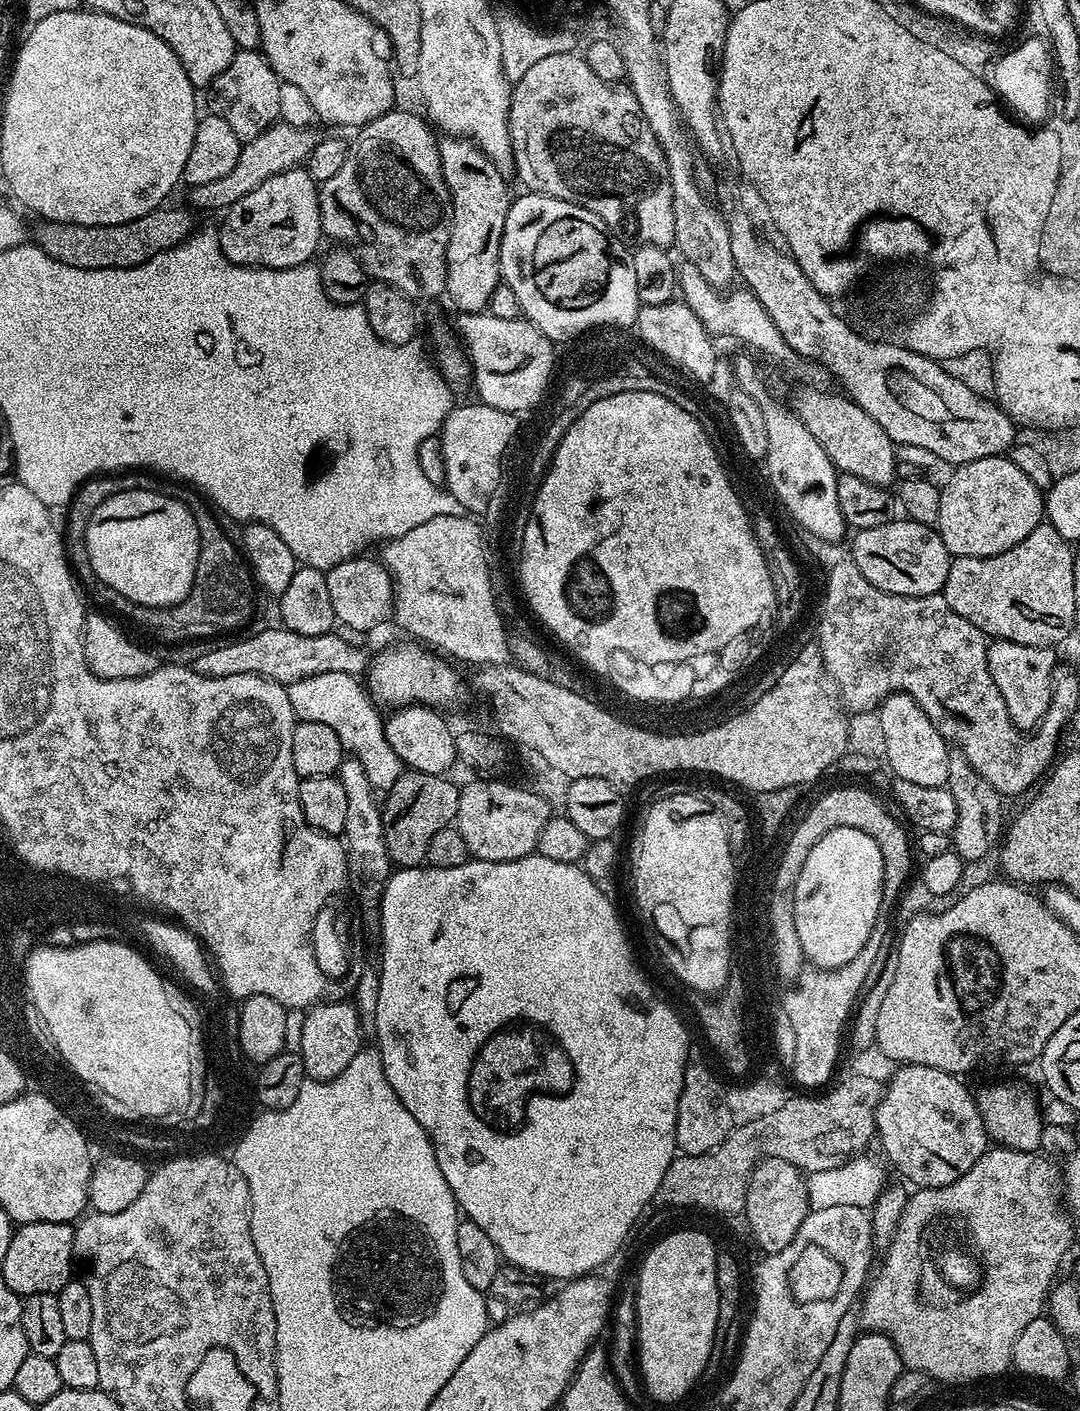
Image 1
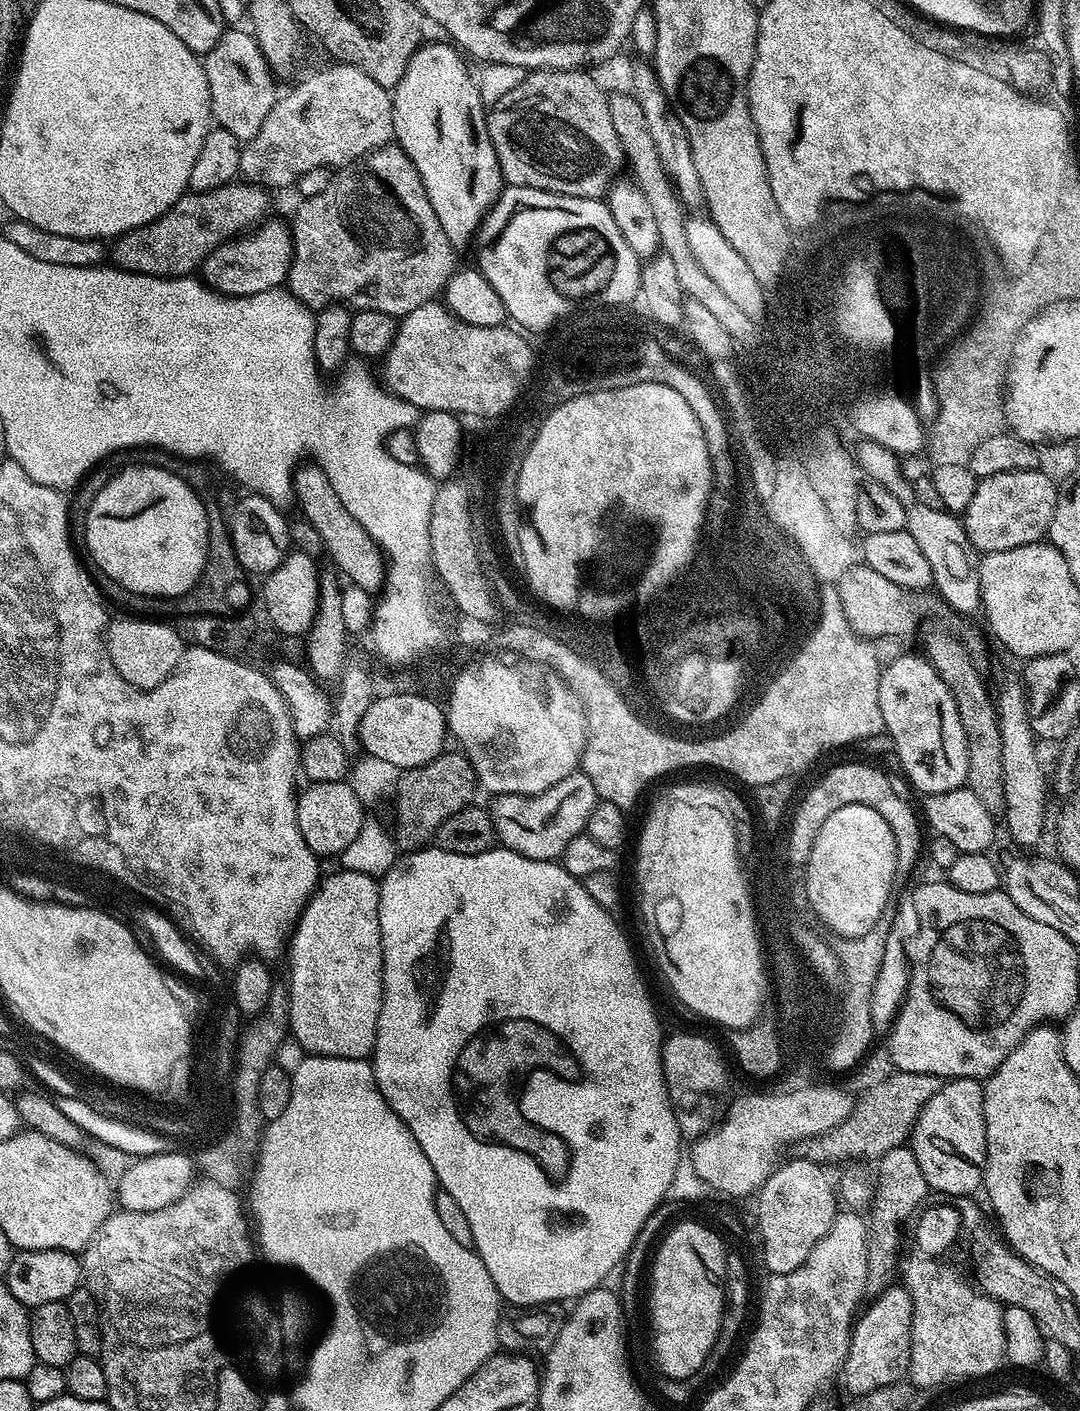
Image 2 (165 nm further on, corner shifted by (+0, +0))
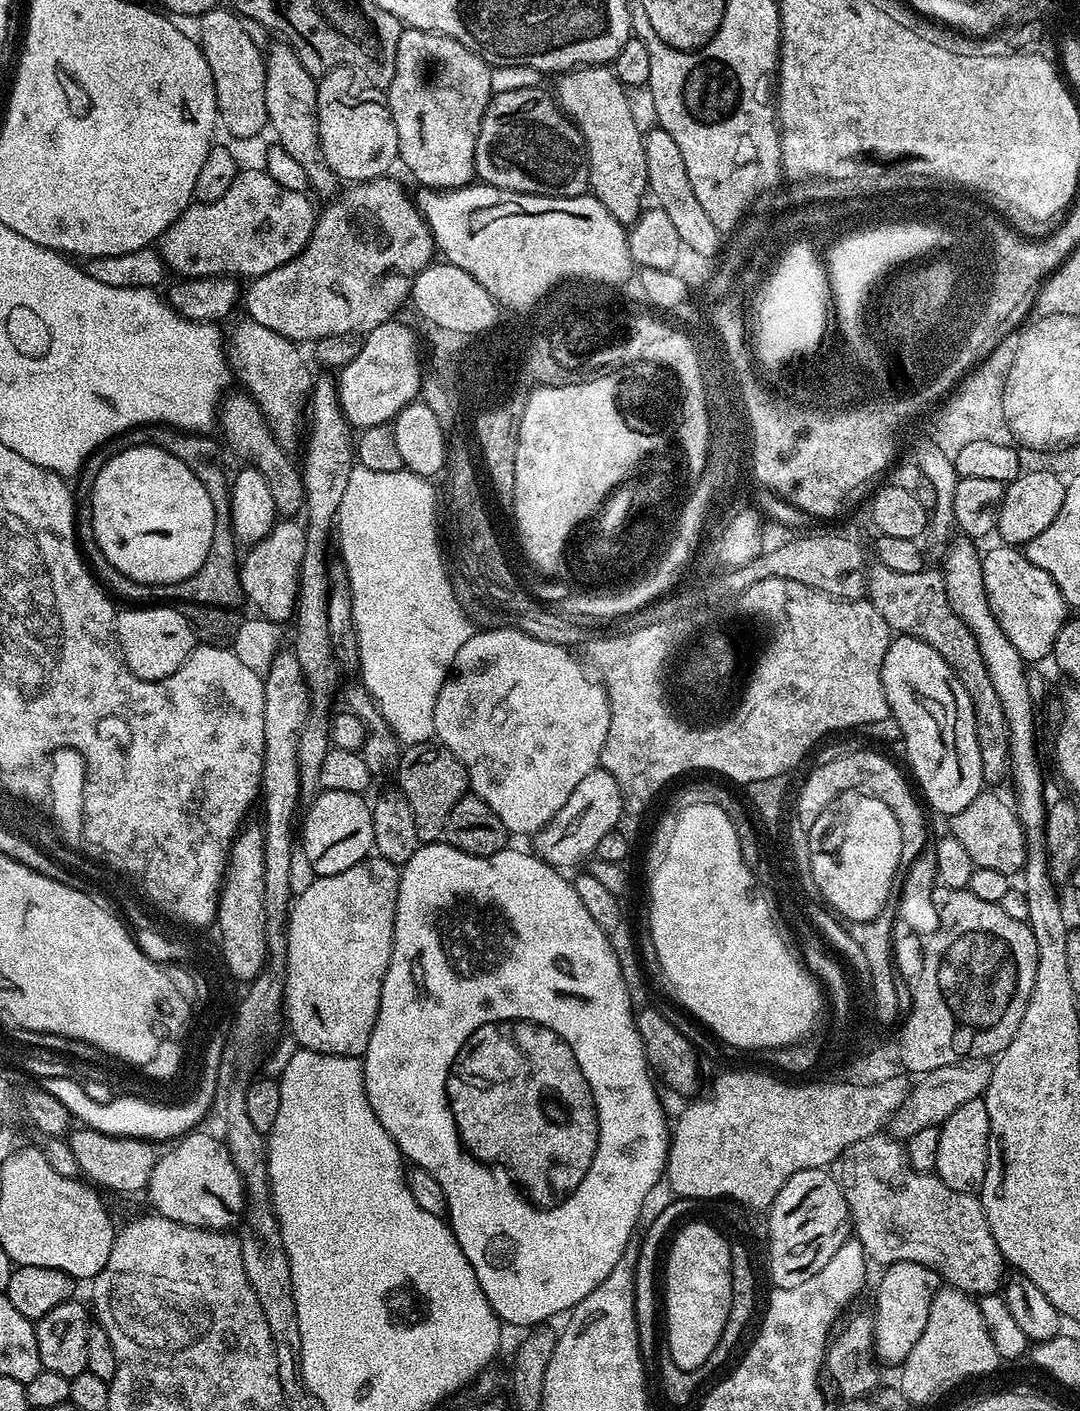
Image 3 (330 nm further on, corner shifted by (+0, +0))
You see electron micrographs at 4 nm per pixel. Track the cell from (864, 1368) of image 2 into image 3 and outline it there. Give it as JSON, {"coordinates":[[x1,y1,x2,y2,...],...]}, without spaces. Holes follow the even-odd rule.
{"coordinates":[[914,1262,889,1264,883,1269,880,1285,876,1288,876,1312,872,1316,872,1335,874,1352,881,1361,893,1366,903,1364,905,1358,914,1350,914,1342,922,1338,926,1322,930,1318,930,1306,942,1281,937,1272]]}

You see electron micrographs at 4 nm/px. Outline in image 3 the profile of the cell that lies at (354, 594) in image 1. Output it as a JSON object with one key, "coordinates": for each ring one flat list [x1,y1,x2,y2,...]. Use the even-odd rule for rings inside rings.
{"coordinates":[[237,390,233,396,225,395,218,408,218,428,224,431,224,440,251,467,257,468,270,486,277,513,284,518,296,518,305,511,304,480,299,467,292,465,289,453,274,438,266,418,260,413,255,400,243,391]]}

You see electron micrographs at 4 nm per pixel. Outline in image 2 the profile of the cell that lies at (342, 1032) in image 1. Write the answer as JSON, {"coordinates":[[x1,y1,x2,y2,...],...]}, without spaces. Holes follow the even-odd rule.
{"coordinates":[[337,870,316,885,290,937,288,956,288,1026,291,1039,314,1056,368,1060,376,1045,378,1014,384,997,384,959,380,937,380,885,377,877]]}

